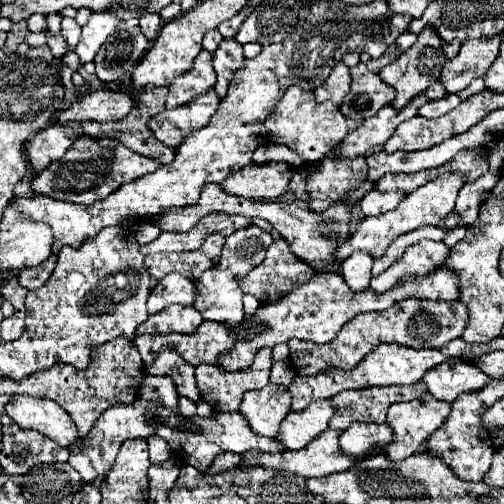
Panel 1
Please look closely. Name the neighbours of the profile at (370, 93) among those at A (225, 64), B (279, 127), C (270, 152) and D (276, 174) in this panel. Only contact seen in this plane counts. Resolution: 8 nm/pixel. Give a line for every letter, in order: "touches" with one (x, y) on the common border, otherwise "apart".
A: apart
B: touches (342, 113)
C: apart
D: apart

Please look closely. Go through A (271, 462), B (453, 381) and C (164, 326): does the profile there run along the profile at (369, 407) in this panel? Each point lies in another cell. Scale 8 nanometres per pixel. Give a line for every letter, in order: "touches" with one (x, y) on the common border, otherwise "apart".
A: touches (334, 429)
B: touches (425, 384)
C: apart

